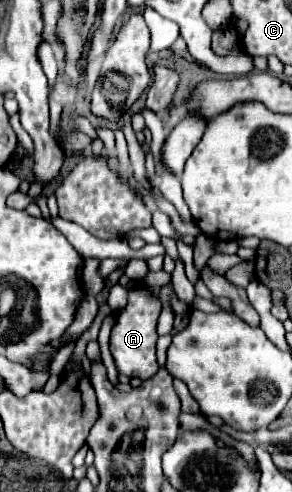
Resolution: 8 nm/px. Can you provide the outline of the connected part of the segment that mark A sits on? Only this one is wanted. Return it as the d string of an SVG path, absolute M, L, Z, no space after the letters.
M128 291L128 305L126 309L118 315L116 325L110 335L110 351L116 361L118 373L126 377L138 377L138 379L148 379L158 371L156 363L156 321L162 311L162 303L156 301L154 297L148 297L144 291Z

